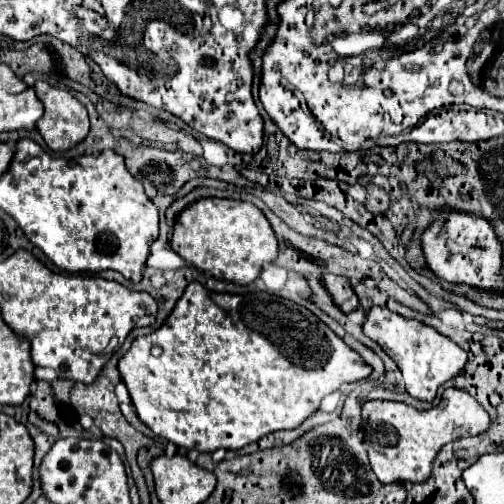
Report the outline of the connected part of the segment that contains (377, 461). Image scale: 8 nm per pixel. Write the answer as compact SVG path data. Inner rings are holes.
M448 388L436 408L416 410L402 402L368 400L362 406L362 430L366 434L370 466L382 484L424 482L430 476L438 450L462 436L474 436L490 426L490 416L482 404L466 390Z

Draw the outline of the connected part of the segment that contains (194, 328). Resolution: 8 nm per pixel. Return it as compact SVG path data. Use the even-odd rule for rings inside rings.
M190 282L182 294L182 298L178 300L178 304L174 306L172 314L166 318L166 322L152 334L148 336L138 336L130 350L120 358L118 362L118 370L122 374L122 380L130 392L130 398L136 406L136 414L138 418L156 434L162 436L170 442L174 442L176 446L188 448L188 450L198 450L198 452L214 452L218 448L224 450L240 450L242 446L260 440L262 436L276 432L276 430L292 430L296 426L300 426L310 414L314 414L320 406L320 400L338 390L342 384L350 384L356 380L364 380L370 376L372 368L362 360L362 356L358 352L354 352L352 348L348 348L342 338L338 338L318 316L314 316L308 308L272 296L268 292L252 292L252 294L220 294L220 292L210 292L206 290L200 282ZM160 346L164 352L160 356L152 354L152 348ZM284 352L292 352L292 360L288 356L284 356Z

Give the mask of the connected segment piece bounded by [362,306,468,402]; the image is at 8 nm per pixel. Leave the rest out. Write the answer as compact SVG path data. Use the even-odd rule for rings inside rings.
M372 306L366 312L362 328L364 334L372 338L376 344L380 344L380 348L398 364L406 382L406 392L418 400L432 402L436 398L438 386L460 374L468 358L466 352L456 342L442 336L432 326L426 326L414 318L404 318L396 312L390 312L388 308Z

